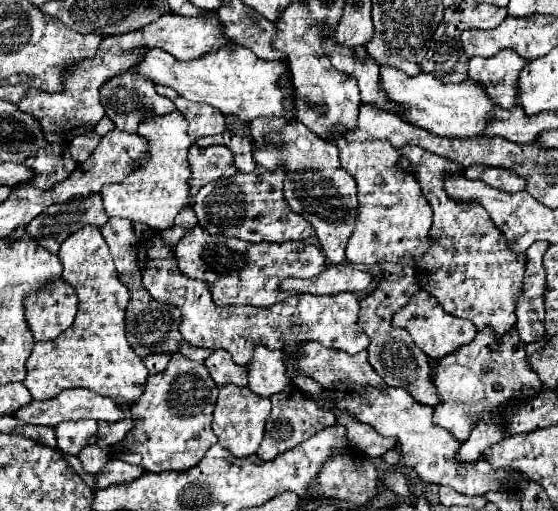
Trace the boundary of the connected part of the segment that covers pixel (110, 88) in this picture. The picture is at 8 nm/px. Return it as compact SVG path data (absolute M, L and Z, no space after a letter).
M121 73L101 87L101 103L105 107L105 113L115 123L115 127L119 131L135 133L137 125L143 121L145 113L159 113L161 111L161 115L165 115L163 111L171 113L175 109L173 101L157 95L154 88L154 84L149 83L149 79L141 79L141 75L129 75L129 73Z

